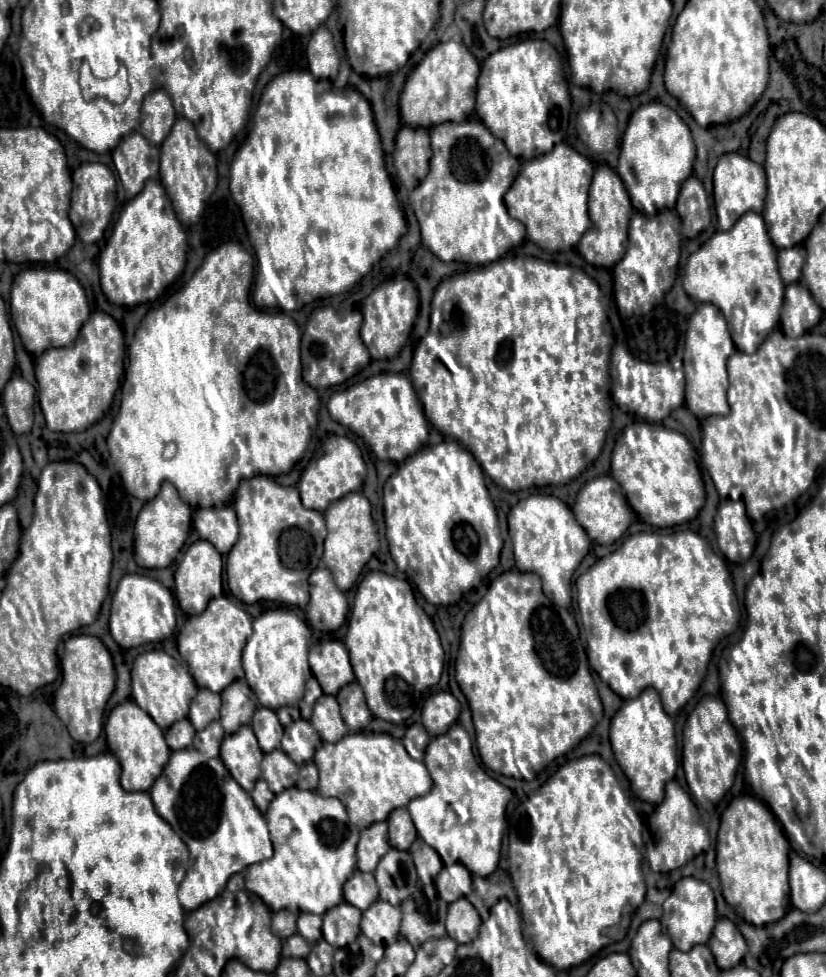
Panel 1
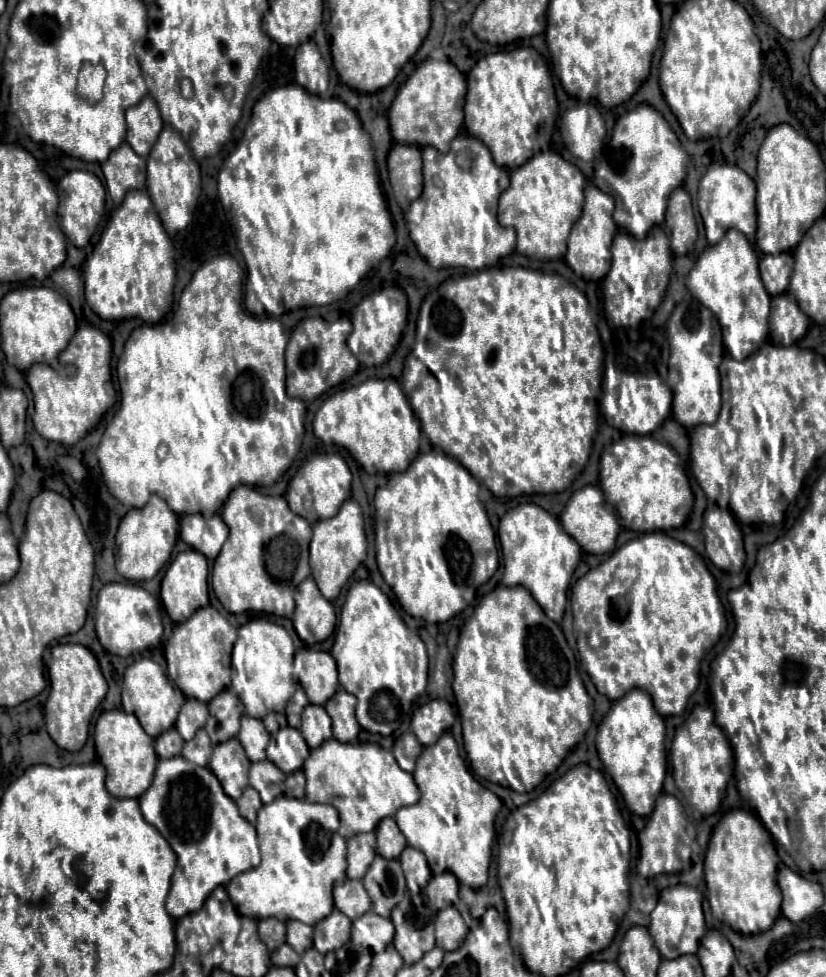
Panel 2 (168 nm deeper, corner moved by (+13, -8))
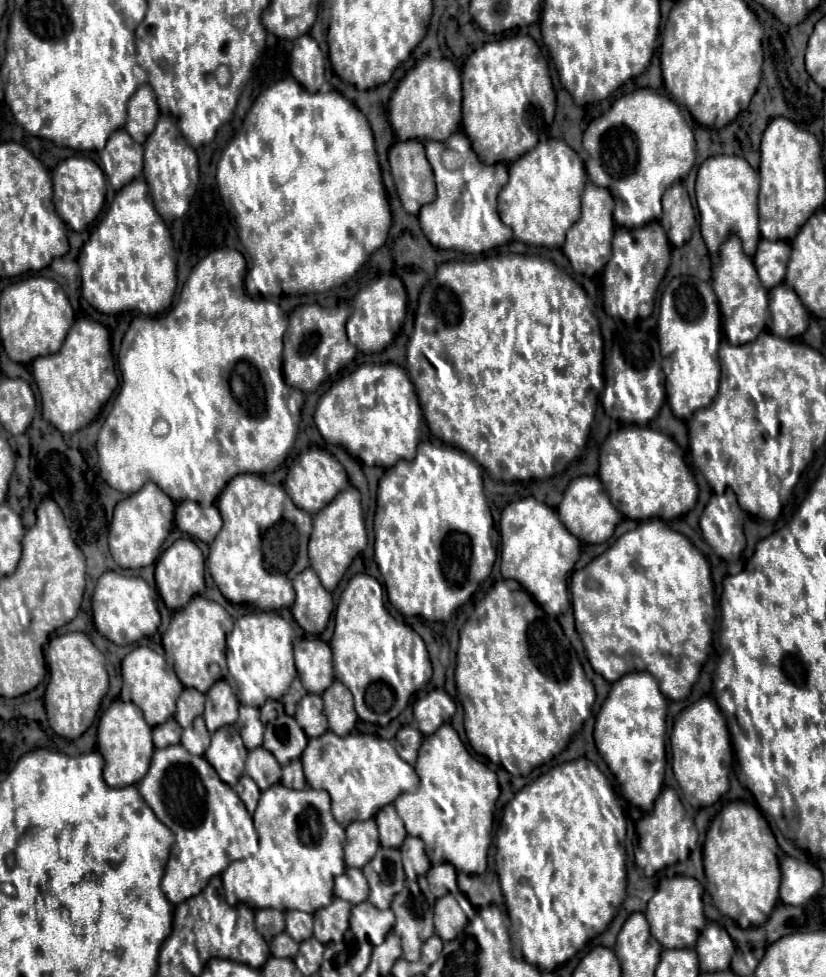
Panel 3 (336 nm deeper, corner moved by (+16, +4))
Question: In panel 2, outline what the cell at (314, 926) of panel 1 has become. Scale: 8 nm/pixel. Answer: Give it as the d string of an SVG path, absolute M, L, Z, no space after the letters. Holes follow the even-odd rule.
M287 921L287 945L303 955L309 947L313 947L313 927L301 921Z

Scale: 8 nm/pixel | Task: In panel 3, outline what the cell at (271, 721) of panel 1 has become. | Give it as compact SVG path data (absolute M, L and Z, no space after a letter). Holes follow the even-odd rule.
M240 705L240 717L234 723L234 727L240 731L244 745L248 749L256 749L262 747L262 733L264 727L260 723L260 711L258 707L248 707L248 705Z

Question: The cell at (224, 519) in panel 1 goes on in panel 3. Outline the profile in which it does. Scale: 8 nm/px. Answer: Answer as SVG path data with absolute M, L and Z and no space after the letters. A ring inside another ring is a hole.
M182 501L176 507L176 527L204 543L212 543L222 529L222 517L216 507L200 507L194 501Z

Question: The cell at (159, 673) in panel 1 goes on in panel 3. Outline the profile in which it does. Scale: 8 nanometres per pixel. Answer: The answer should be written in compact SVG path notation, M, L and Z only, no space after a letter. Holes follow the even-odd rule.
M148 647L132 649L122 661L122 679L126 685L130 685L132 703L142 709L144 719L150 727L160 725L160 723L174 717L176 701L178 701L180 693L184 691L184 685L176 677L174 669L168 665L168 661L162 655L158 655L156 651L148 649Z

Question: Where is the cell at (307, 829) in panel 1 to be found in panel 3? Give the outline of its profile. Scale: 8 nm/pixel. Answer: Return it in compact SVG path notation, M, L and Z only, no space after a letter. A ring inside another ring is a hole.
M276 783L268 787L256 807L254 813L254 827L260 841L258 857L248 857L244 861L234 861L224 871L224 875L232 875L232 889L238 897L238 901L246 903L252 909L280 909L280 911L306 911L314 913L316 909L322 909L324 905L332 903L332 889L334 889L334 877L344 873L344 827L336 823L330 811L330 797L324 791L316 791L312 787L306 787L302 791L288 789L282 783Z

